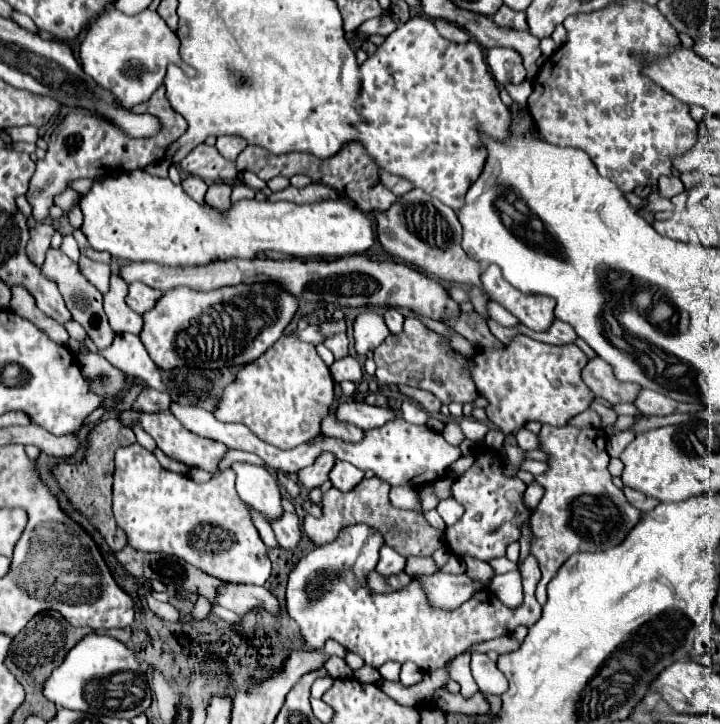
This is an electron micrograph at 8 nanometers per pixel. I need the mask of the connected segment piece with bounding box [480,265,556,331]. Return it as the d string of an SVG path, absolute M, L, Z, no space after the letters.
M488 265L482 275L482 289L490 301L508 309L522 325L532 331L544 331L552 325L556 301L546 295L526 295L504 281L500 269L496 265Z

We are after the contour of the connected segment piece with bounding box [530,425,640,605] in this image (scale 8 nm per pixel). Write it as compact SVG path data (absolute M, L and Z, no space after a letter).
M542 425L538 433L540 451L548 455L548 471L536 477L544 487L544 495L538 507L532 511L532 549L530 553L538 559L542 579L536 587L536 599L540 605L546 603L546 585L558 573L560 565L576 551L602 551L622 543L628 531L640 521L640 511L630 507L622 489L612 483L608 473L606 433L596 429L578 427L552 427Z

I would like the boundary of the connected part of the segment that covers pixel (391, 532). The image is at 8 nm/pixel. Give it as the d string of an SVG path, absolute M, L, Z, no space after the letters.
M378 477L362 479L348 493L340 493L338 489L330 489L330 491L324 493L324 499L322 499L324 515L320 519L316 519L312 515L306 515L306 519L302 523L302 529L310 537L310 541L314 541L316 545L324 545L328 541L334 541L344 527L356 525L356 523L366 523L366 525L378 529L384 535L386 545L396 549L402 557L432 555L438 547L442 547L444 545L444 533L440 529L432 527L424 519L424 515L418 513L418 511L394 509L388 501L388 491L390 491L390 485L380 481Z

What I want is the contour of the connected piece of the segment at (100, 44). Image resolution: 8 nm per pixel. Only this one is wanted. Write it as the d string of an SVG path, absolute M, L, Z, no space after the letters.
M110 9L98 17L80 45L80 63L88 77L102 89L108 89L120 105L132 109L138 103L150 99L150 95L162 85L166 67L180 63L178 37L166 25L156 11L142 11L138 15L124 15L118 9Z

